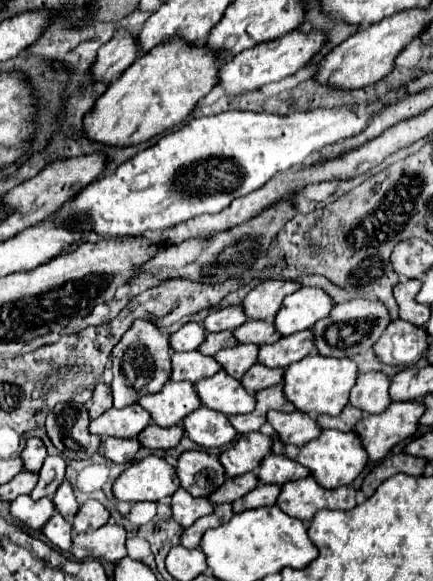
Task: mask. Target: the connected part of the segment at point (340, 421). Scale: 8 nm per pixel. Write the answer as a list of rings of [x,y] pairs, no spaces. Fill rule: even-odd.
[[[346,406],[340,416],[328,416],[328,414],[322,414],[322,416],[316,416],[316,424],[326,430],[326,428],[332,428],[332,430],[340,430],[340,432],[350,432],[354,430],[356,422],[362,418],[362,412],[354,406]]]

